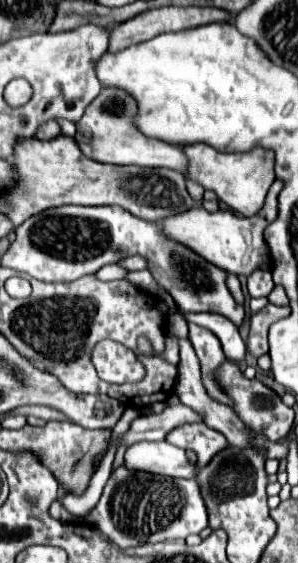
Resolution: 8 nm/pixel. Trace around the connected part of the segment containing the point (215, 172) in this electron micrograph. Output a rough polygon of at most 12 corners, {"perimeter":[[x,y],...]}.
{"perimeter":[[183,148],[189,176],[255,216],[275,180],[263,152]]}

